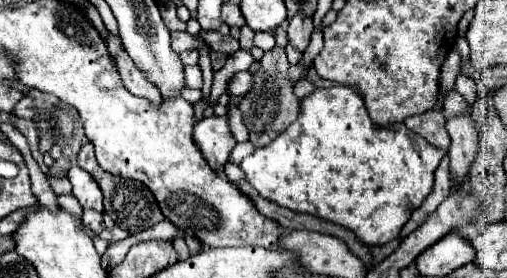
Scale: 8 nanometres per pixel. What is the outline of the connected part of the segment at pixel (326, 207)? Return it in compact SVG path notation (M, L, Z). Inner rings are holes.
M347 86L321 88L303 98L301 106L303 112L283 134L243 158L239 168L245 172L247 182L253 184L257 194L269 202L285 206L293 212L313 214L353 230L355 236L367 246L383 246L395 240L413 210L417 210L433 192L433 174L445 152L405 128L405 124L385 128L375 126L369 120L363 98Z

